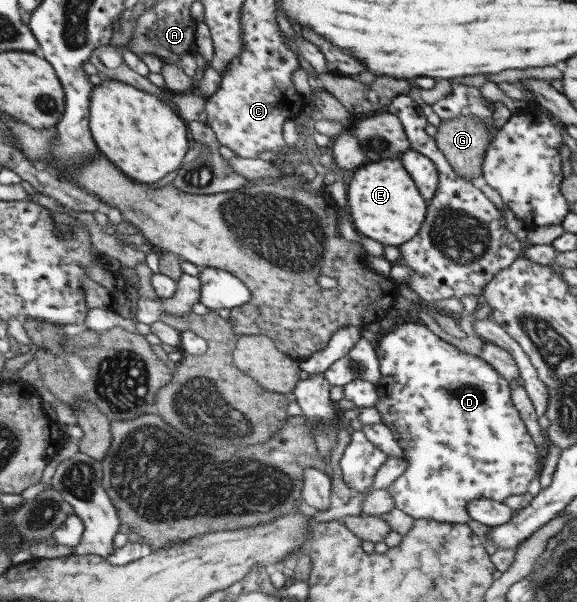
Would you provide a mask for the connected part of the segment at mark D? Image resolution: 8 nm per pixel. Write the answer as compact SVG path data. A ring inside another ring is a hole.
M404 320L394 331L381 336L376 351L380 360L381 377L377 384L379 402L375 405L375 408L379 410L379 414L383 418L381 422L393 430L393 435L397 442L399 442L399 446L403 449L405 461L408 463L408 467L404 473L392 484L392 495L395 498L395 505L398 509L407 513L415 520L431 519L437 520L439 523L466 524L470 520L470 514L467 513L466 506L471 501L487 499L501 503L509 495L521 495L521 493L527 491L526 487L529 485L529 481L538 477L540 473L542 453L539 453L529 433L527 433L527 429L525 429L517 410L513 407L508 382L504 381L503 377L499 376L486 361L483 361L480 357L473 357L473 355L459 352L455 347L449 345L449 343L445 343L438 336L433 335L425 327L425 324L417 325Z

